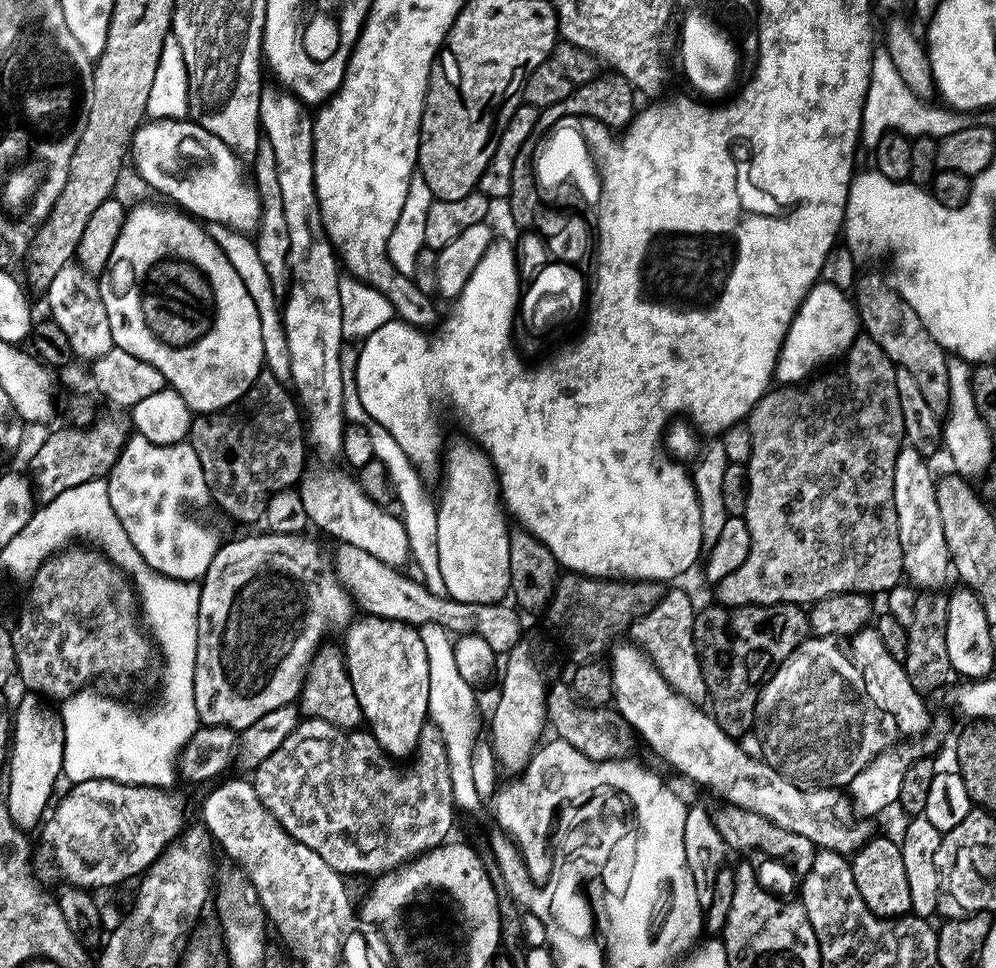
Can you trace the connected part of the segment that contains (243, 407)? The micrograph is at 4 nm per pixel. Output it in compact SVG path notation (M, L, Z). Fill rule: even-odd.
M262 370L238 403L225 408L223 412L211 413L207 420L208 424L193 423L190 443L198 454L198 462L202 462L211 499L216 499L226 511L233 512L244 524L251 520L259 521L270 498L274 498L274 494L282 490L299 485L306 472L306 428L302 423L302 412L295 395L285 381L279 380L273 372Z

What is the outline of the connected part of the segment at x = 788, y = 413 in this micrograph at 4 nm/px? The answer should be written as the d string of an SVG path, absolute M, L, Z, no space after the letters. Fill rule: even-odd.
M860 334L857 335L854 343L849 346L848 351L844 353L839 363L831 370L825 371L823 374L817 375L815 378L809 379L807 382L801 382L795 386L777 387L777 392L775 392L775 390L769 390L765 392L764 397L754 405L746 421L752 449L750 450L750 456L746 463L746 495L742 501L742 517L746 522L746 526L749 527L752 541L750 542L750 552L749 557L746 558L746 562L743 562L738 570L734 570L732 574L727 574L727 576L722 578L720 583L715 585L714 590L716 590L716 596L720 599L717 601L719 601L723 607L737 608L738 606L746 606L747 604L798 604L801 606L811 606L815 604L817 600L821 600L827 596L833 596L834 594L842 594L843 592L863 592L865 594L877 594L876 592L881 592L881 594L887 594L896 584L901 583L902 577L904 576L904 559L902 558L902 546L900 545L900 535L898 534L898 514L894 506L894 466L896 465L896 455L900 453L905 439L904 423L902 422L902 402L898 402L896 370L897 367L892 363L892 359L890 359L882 348L872 340L872 337L867 334Z

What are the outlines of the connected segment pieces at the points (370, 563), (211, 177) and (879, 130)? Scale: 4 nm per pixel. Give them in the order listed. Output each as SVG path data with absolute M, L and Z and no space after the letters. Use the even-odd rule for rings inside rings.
M349 544L337 545L338 552L334 554L334 570L338 574L339 580L351 595L353 599L360 605L362 604L363 613L369 616L384 617L387 620L400 620L404 623L411 624L413 627L419 628L426 622L436 622L440 624L448 633L461 635L477 635L483 638L494 654L504 656L507 655L514 645L521 639L524 633L524 626L520 620L521 613L519 609L508 602L498 604L490 603L460 603L457 600L451 600L447 596L434 595L419 579L412 579L404 576L404 572L397 568L390 567L378 561L372 554L367 554L366 550L361 550L358 546L350 546Z
M191 118L154 120L137 128L130 145L130 160L149 189L161 192L175 207L209 225L221 224L252 234L260 224L260 200L249 173L240 172L242 161L222 138L211 134Z
M883 46L875 47L871 58L871 80L864 95L863 116L860 119L861 145L874 150L879 138L888 131L898 132L909 139L926 136L939 140L970 125L969 115L965 112L954 111L947 106L928 107L925 104L899 78L889 52Z

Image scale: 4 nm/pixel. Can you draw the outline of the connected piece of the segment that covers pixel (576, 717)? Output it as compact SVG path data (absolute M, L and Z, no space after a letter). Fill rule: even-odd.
M564 681L551 683L546 702L547 723L553 728L553 735L566 741L591 761L627 759L636 743L631 725L613 707L591 707L581 704L571 687Z

